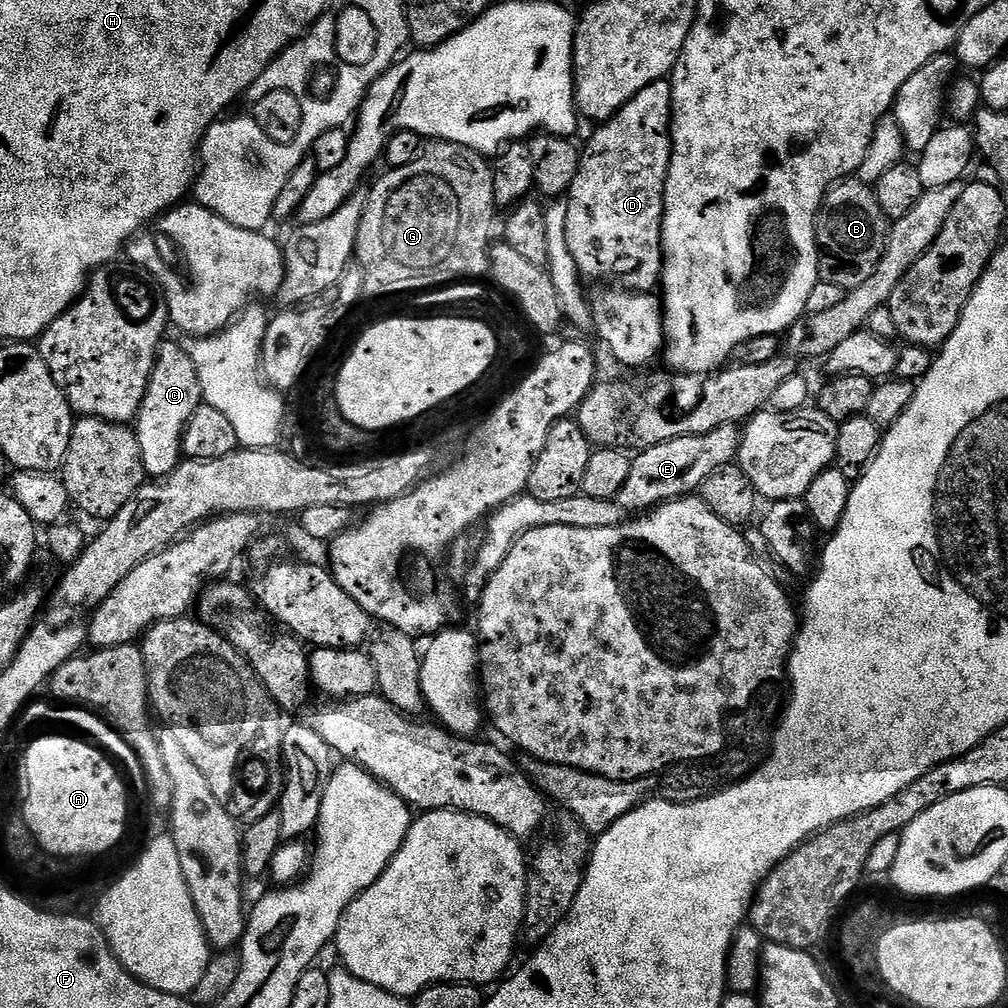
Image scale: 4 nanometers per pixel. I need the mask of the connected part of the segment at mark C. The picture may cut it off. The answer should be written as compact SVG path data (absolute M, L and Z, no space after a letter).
M183 343L161 344L146 390L146 398L134 421L138 446L142 446L144 470L149 477L169 476L180 465L184 451L184 431L194 410L200 408L203 399L204 391L198 382L198 370L187 347Z

